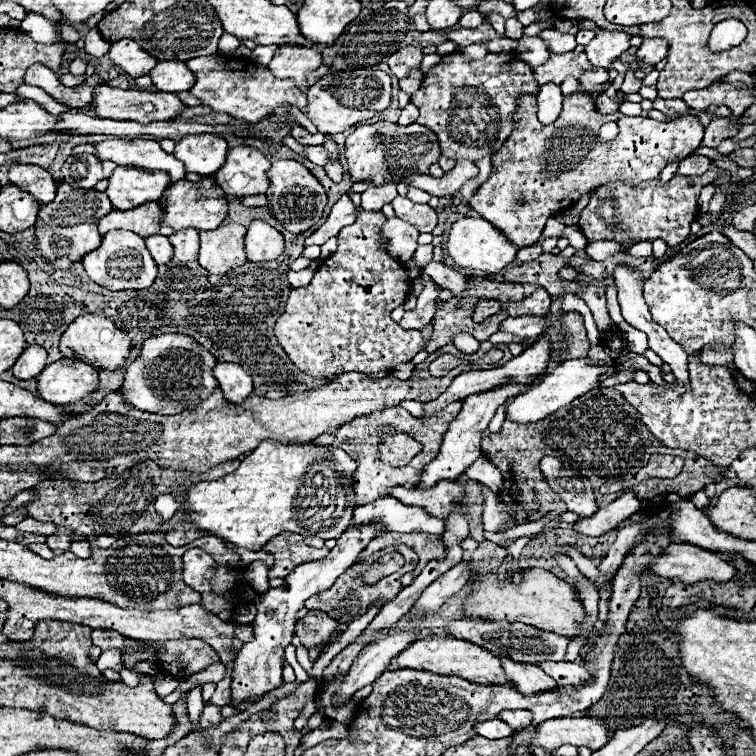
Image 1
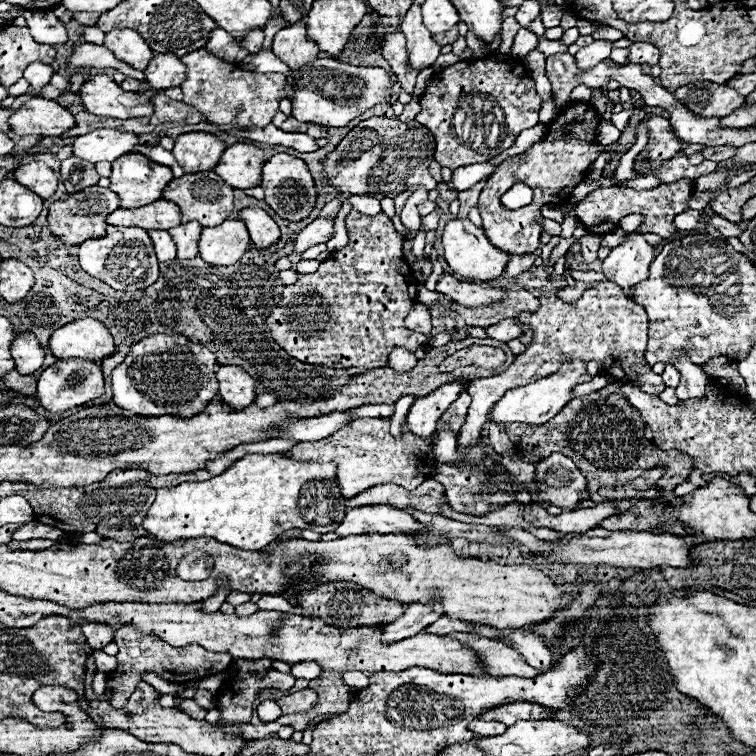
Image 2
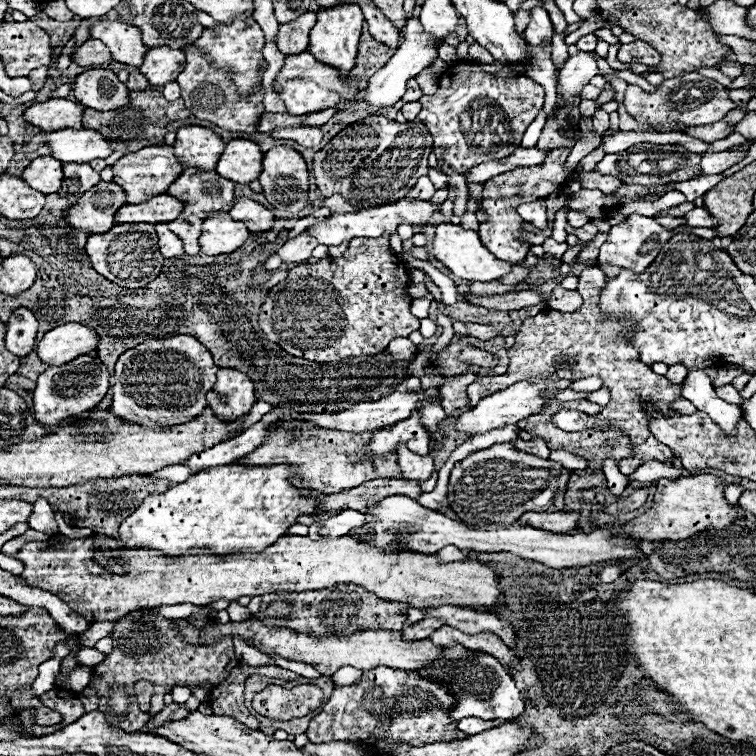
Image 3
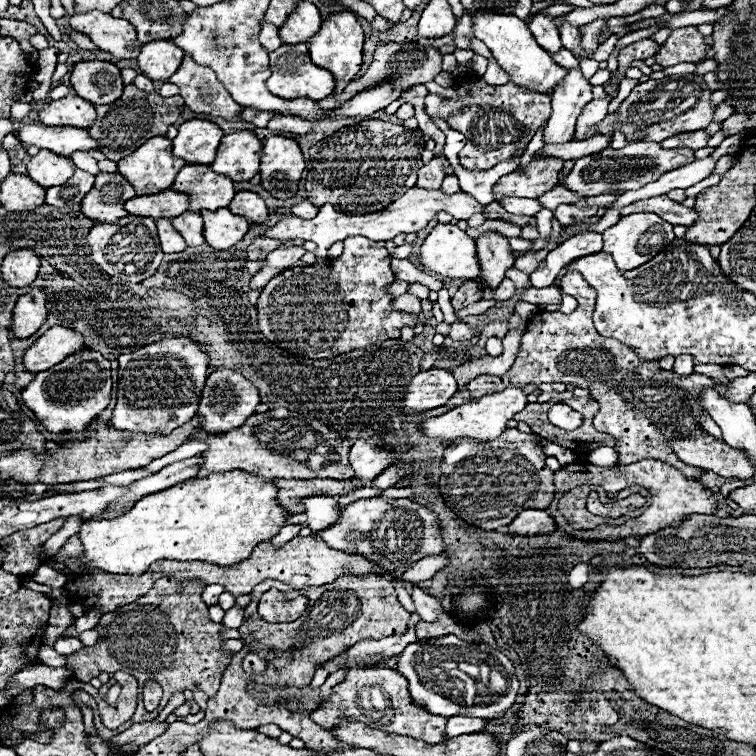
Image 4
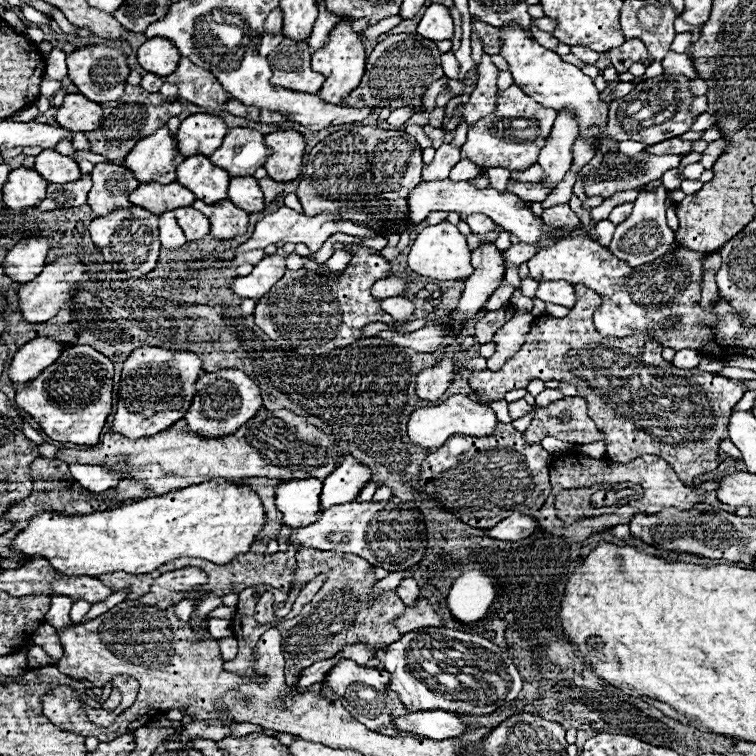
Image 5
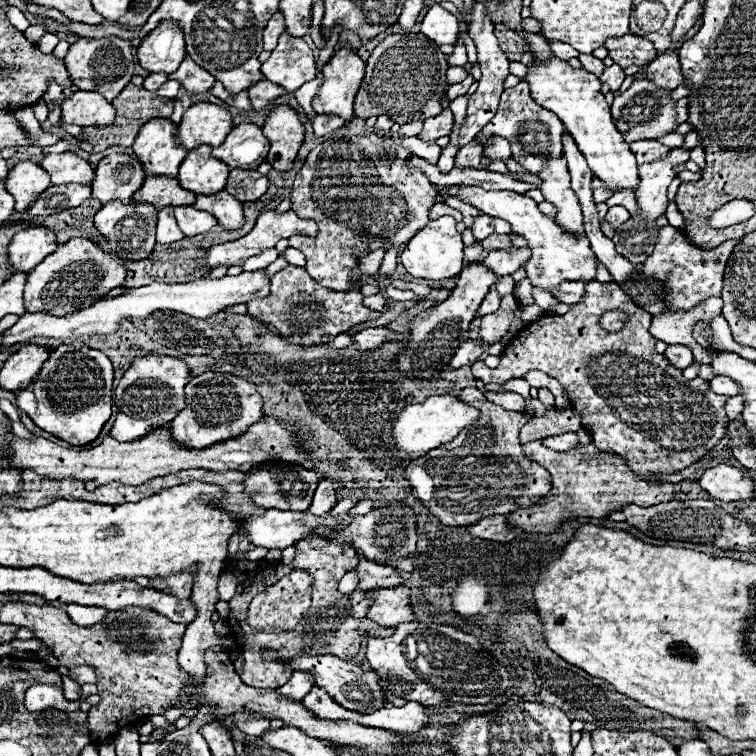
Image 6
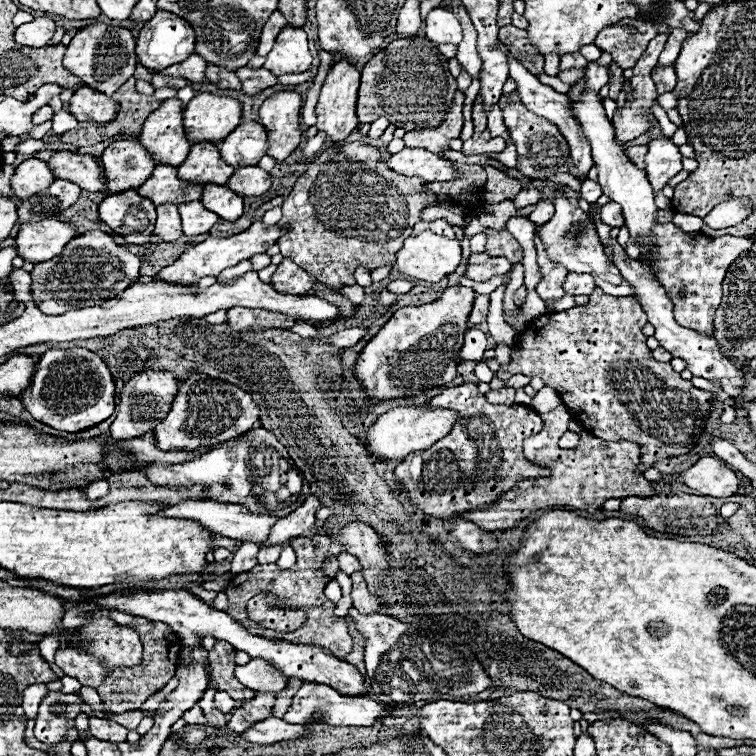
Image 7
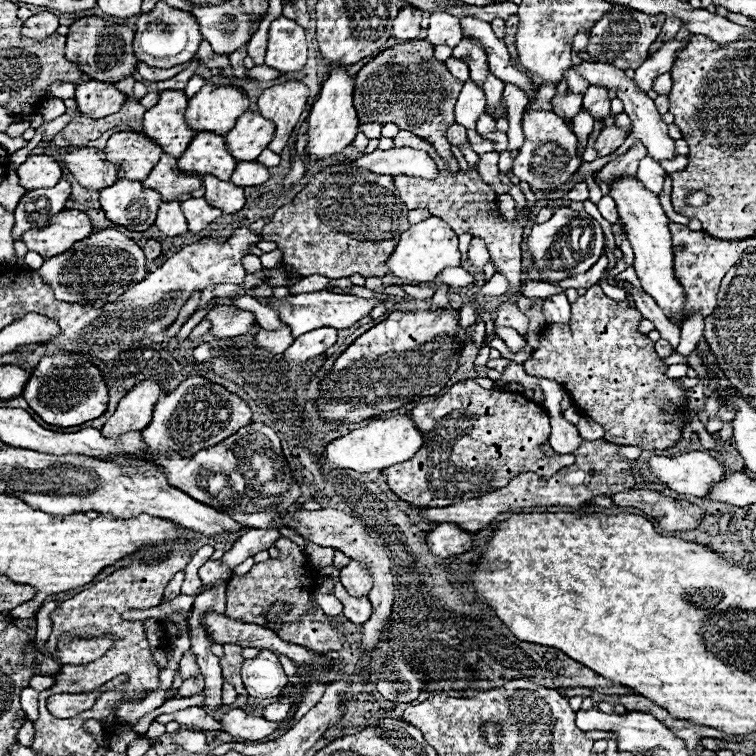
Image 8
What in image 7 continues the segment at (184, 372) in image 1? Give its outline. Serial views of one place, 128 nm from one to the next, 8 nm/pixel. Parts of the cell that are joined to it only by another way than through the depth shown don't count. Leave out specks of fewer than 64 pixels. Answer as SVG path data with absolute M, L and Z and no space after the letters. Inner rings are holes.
M146 368L134 374L120 392L120 404L116 410L116 418L110 426L110 436L114 440L130 440L146 432L152 432L154 426L158 426L158 422L162 422L162 418L166 418L166 414L170 412L170 406L178 396L178 388L180 388L180 380L170 370Z

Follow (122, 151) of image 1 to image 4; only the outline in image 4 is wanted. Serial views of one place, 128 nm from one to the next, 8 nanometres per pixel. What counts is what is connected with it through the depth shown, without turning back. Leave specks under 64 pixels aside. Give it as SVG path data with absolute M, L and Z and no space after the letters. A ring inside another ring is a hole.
M28 124L16 132L18 140L28 146L38 146L42 150L50 150L64 158L70 158L74 152L96 150L98 142L88 134L88 130L74 126L42 126Z

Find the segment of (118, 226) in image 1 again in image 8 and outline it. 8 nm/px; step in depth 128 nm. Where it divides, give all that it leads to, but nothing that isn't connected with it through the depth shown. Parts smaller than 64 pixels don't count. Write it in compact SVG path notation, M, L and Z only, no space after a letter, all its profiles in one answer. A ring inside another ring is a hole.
M162 154L160 162L152 168L150 176L142 184L146 188L158 190L162 202L172 202L172 200L182 202L182 200L204 196L202 178L196 174L180 172L176 166L176 158L168 154Z

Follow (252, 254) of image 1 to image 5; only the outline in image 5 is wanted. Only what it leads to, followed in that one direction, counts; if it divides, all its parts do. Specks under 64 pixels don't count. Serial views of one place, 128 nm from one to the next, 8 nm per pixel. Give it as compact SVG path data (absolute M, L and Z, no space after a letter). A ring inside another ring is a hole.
M244 176L244 178L232 178L230 182L230 190L228 190L230 200L246 210L248 214L252 212L262 212L264 210L264 194L260 190L260 186L256 184L256 180L252 176Z

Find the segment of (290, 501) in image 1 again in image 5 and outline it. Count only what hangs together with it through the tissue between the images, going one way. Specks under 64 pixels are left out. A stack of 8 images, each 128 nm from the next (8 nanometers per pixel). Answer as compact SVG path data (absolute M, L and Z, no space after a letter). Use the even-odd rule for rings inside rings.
M214 478L204 484L194 484L176 492L168 492L162 496L144 498L132 504L122 504L114 510L94 512L88 516L62 516L44 512L34 516L12 542L12 550L28 556L46 556L54 570L66 576L98 576L106 572L128 572L128 574L148 574L158 566L174 560L174 558L204 558L214 564L228 564L232 560L232 552L236 556L246 554L252 542L258 538L260 530L266 524L266 514L258 494L244 484L236 484L226 478Z

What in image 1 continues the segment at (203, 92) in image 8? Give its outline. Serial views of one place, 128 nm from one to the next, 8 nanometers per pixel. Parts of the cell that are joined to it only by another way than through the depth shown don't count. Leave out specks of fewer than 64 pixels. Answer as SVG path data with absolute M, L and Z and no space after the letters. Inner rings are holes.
M188 134L182 140L178 140L174 156L184 162L186 170L200 176L212 176L224 166L228 150L230 148L226 140L220 136Z

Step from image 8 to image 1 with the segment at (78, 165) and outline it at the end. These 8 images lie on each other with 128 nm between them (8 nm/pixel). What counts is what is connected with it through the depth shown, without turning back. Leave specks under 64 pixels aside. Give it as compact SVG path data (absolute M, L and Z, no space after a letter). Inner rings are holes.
M14 164L8 172L8 178L14 186L32 194L42 204L54 200L56 182L48 170L44 170L36 164Z

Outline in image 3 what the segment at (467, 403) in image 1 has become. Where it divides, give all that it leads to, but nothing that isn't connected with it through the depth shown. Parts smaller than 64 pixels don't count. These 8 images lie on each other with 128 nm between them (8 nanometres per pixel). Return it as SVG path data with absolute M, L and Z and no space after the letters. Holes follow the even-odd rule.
M590 266L580 274L578 290L584 298L582 308L576 312L562 313L552 309L545 309L536 316L522 322L520 332L516 334L516 344L508 350L510 366L508 372L502 376L480 376L476 382L468 386L470 406L476 406L482 398L512 386L514 382L538 376L558 376L566 380L578 380L586 376L600 376L604 386L610 388L610 402L608 406L596 416L604 426L616 426L618 430L626 432L632 438L634 456L624 458L620 462L620 472L630 476L638 466L650 460L674 464L672 450L662 446L648 430L646 412L640 408L640 398L650 398L664 414L672 414L674 410L668 408L676 398L680 398L680 386L672 384L660 374L654 374L650 366L640 362L640 352L630 342L630 322L620 318L606 318L600 312L600 294L606 284L604 272L598 266Z

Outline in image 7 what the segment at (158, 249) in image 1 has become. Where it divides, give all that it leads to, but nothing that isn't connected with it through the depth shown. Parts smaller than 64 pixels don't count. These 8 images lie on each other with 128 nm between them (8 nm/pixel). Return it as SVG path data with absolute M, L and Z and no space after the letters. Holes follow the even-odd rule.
M162 204L158 206L158 220L156 220L156 236L162 238L162 242L174 242L182 236L180 226L180 214L176 204Z

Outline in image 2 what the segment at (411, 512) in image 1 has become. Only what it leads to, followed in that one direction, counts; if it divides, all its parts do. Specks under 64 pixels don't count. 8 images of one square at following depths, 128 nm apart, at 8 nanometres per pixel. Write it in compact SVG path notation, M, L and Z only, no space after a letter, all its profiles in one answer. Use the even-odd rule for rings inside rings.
M390 504L360 506L348 510L344 522L334 530L338 536L350 534L402 534L426 530L426 524L420 524L412 514Z

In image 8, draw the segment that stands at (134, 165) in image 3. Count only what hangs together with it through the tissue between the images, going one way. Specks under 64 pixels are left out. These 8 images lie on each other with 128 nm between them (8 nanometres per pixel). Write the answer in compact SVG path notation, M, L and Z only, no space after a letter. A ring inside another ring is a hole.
M180 90L160 92L160 100L144 114L144 136L156 142L162 152L180 158L182 150L194 138L194 130L190 130L184 122L184 110L188 106L188 98Z

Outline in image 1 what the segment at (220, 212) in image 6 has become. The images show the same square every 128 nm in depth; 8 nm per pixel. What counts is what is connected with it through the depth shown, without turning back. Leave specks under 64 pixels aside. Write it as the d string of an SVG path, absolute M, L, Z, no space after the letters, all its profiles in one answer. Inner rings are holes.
M234 222L200 232L198 264L210 274L226 274L228 270L246 264L244 236L246 228Z

